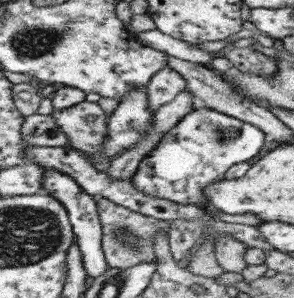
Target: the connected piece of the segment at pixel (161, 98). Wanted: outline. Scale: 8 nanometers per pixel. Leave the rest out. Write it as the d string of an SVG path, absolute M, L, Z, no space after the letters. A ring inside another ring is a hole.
M171 66L158 71L148 83L151 110L159 110L161 105L172 102L177 95L188 89L188 81Z

